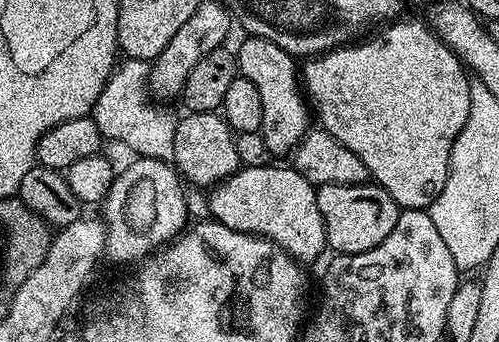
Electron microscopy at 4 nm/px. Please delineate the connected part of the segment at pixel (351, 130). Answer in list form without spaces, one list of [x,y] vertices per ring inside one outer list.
[[[392,22],[384,26],[380,35],[375,35],[372,39],[364,38],[362,41],[352,41],[344,46],[335,47],[332,51],[325,51],[322,55],[317,55],[306,60],[307,63],[301,67],[301,86],[309,96],[310,106],[313,108],[313,115],[319,118],[318,126],[324,131],[328,131],[345,149],[350,149],[352,153],[357,153],[361,161],[365,161],[365,169],[368,176],[378,186],[393,197],[393,201],[401,209],[421,211],[430,208],[431,202],[441,193],[441,189],[447,180],[449,173],[449,161],[451,160],[451,150],[455,144],[461,129],[465,125],[465,117],[469,117],[469,89],[472,80],[469,78],[468,68],[463,60],[457,58],[441,40],[438,35],[431,30],[426,22],[423,23],[399,23]]]

